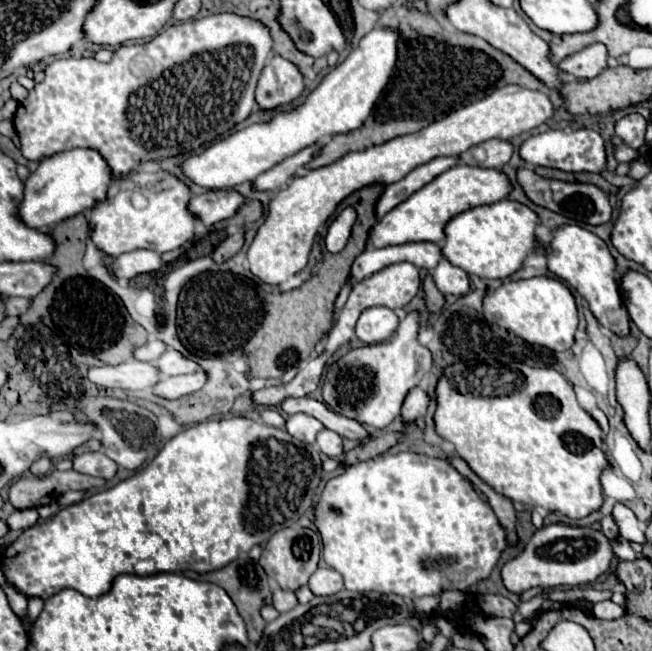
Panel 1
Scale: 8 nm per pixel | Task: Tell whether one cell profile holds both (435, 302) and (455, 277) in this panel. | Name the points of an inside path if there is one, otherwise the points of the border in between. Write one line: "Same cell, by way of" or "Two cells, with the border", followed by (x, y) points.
Two cells, with the border (431, 273), (431, 275), (434, 277), (434, 282), (436, 283), (438, 290), (440, 290), (440, 292), (442, 292), (442, 294), (445, 294), (447, 297)

